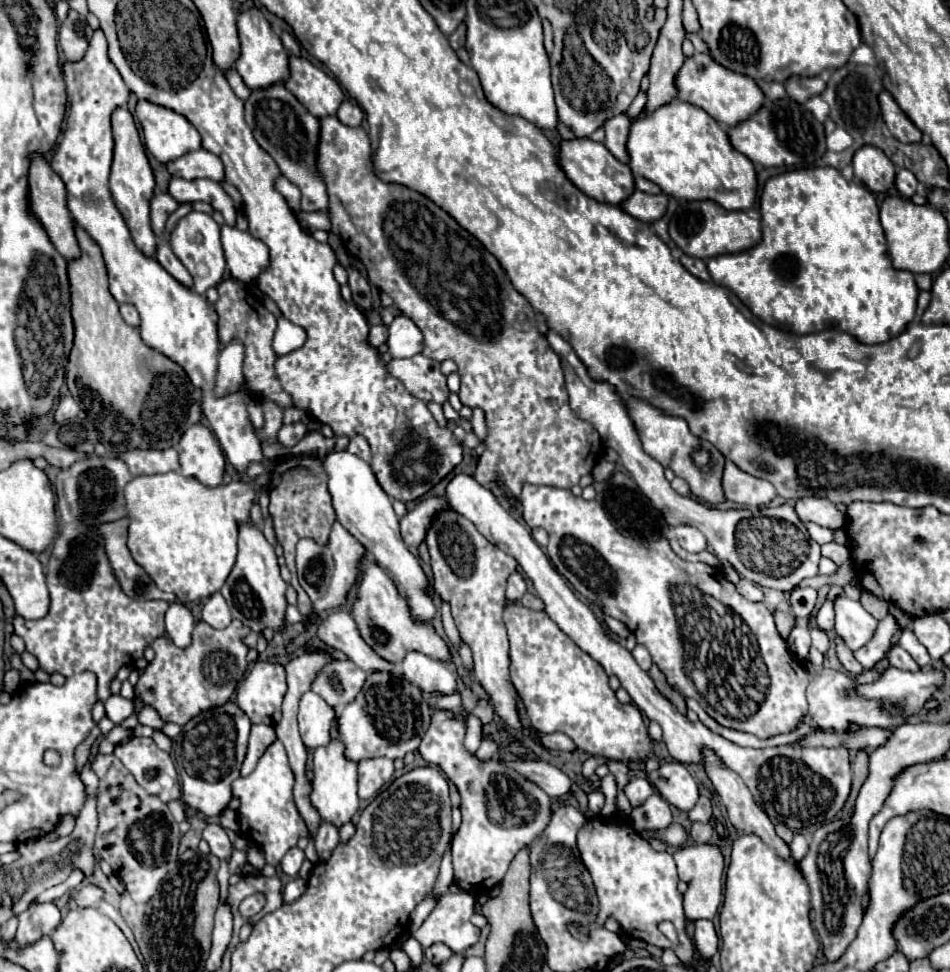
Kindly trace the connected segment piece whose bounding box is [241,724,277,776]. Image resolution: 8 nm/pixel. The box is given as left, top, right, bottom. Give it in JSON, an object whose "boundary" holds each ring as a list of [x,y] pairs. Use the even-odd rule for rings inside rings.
{"boundary":[[[255,724],[251,728],[251,736],[249,736],[249,750],[245,756],[245,762],[241,766],[241,776],[249,776],[257,764],[257,760],[263,756],[263,752],[277,740],[277,734],[271,726],[265,724]]]}

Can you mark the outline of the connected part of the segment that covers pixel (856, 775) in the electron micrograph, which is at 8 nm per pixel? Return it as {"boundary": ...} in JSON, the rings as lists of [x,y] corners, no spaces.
{"boundary":[[[857,752],[857,756],[855,756],[851,768],[853,768],[853,786],[851,786],[849,800],[847,800],[847,804],[845,804],[847,810],[853,808],[855,798],[857,798],[857,794],[859,794],[859,788],[861,788],[861,784],[863,784],[865,778],[867,778],[867,752]]]}

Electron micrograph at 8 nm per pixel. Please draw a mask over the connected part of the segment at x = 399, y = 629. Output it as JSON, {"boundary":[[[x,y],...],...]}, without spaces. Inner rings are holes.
{"boundary":[[[363,556],[359,562],[359,580],[357,580],[357,598],[351,606],[351,616],[361,632],[361,638],[385,660],[397,664],[403,660],[405,652],[417,650],[435,660],[451,660],[451,652],[441,636],[427,624],[415,624],[411,620],[405,598],[397,592],[395,582],[389,574],[377,566],[369,556]]]}

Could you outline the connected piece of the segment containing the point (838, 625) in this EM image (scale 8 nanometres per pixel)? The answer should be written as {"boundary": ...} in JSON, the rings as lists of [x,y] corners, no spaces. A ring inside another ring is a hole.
{"boundary":[[[843,594],[833,600],[833,606],[835,632],[847,642],[851,650],[865,646],[877,628],[877,620],[861,606],[861,602],[855,602]]]}

